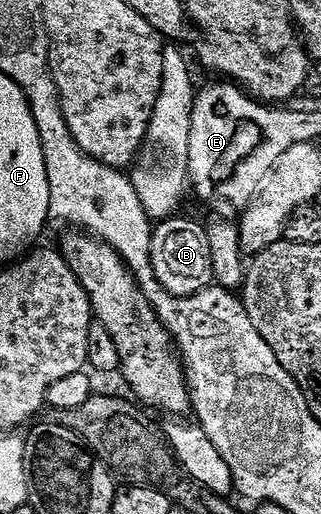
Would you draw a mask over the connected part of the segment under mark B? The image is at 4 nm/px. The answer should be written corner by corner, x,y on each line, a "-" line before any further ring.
184,216
170,217
153,228
150,234
152,246
147,254
154,263
154,275
158,283
162,283
162,287
175,297
193,297
196,293
205,292
213,284
208,230
201,222
199,225

